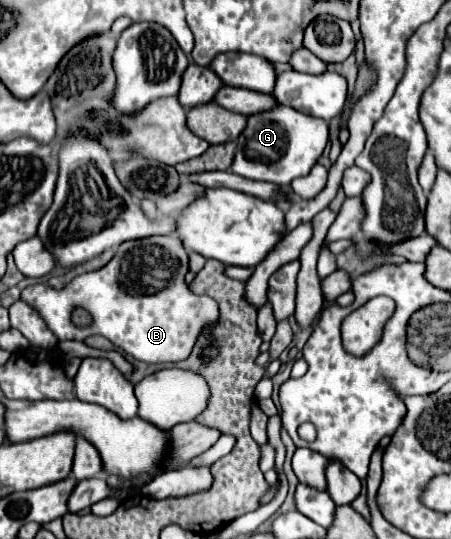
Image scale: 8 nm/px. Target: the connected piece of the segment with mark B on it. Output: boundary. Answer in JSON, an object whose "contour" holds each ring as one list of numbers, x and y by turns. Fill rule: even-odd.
{"contour":[[149,236,139,240,129,240,121,244,113,256,113,260,103,266,101,270,87,272,81,276,75,276,65,288,55,290,47,284,35,284,27,286,21,292,21,300,27,302,31,308,37,310,37,314,45,320,47,328,57,336,57,340,85,340,87,336,101,334,109,338,117,348,125,350,135,360,151,362,151,364,163,364,163,362,181,362,187,360,191,354,199,334,207,326,215,326,219,320,219,306,209,296,195,296,189,292,185,284,187,274,187,252,181,248,181,242,175,240,175,236],[75,308,83,308,91,314,91,324,81,328,75,326,71,320,71,312]]}

